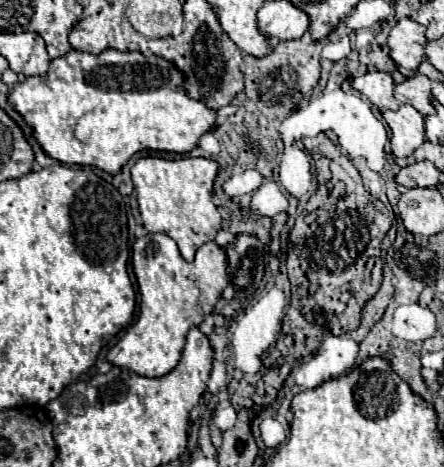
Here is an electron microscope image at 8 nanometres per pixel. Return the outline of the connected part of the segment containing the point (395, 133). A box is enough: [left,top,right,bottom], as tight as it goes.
[380,104,424,158]

